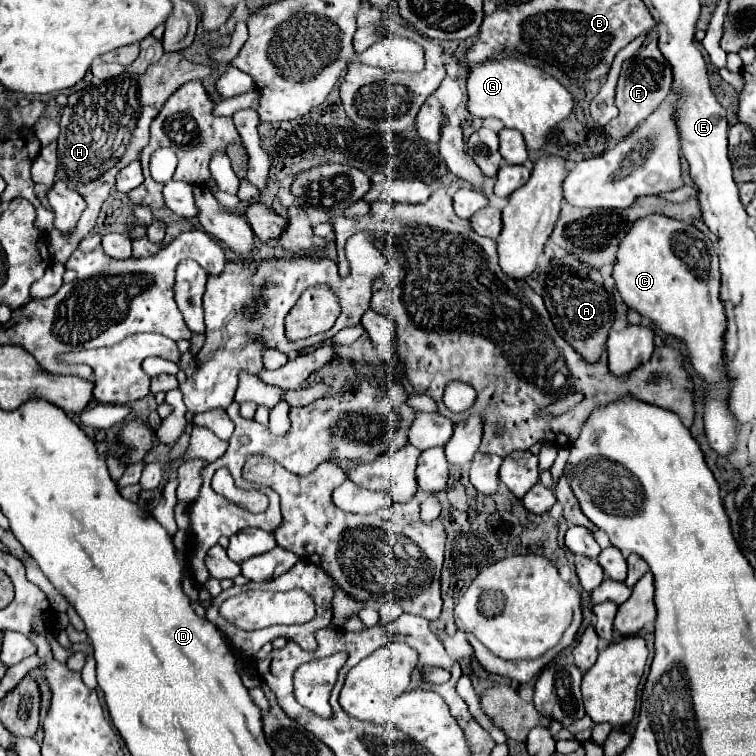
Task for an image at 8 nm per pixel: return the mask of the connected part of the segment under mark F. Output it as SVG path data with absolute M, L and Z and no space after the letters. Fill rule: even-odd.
M651 30L645 40L645 48L639 48L637 54L625 60L623 64L615 96L615 106L619 108L619 116L613 118L609 124L605 124L605 134L615 140L621 140L629 132L633 132L633 128L639 122L643 122L669 96L671 84L673 84L673 72L665 56L661 56L661 50L657 48L657 32Z

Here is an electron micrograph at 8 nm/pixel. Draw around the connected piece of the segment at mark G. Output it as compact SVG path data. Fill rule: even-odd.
M513 56L489 58L471 68L467 94L469 114L477 118L497 118L505 124L505 128L519 130L529 150L539 150L545 142L549 142L555 126L565 120L573 108L573 96L553 76Z

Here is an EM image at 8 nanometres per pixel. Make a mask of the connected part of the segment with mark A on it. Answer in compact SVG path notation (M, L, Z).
M579 260L573 262L573 266L561 264L561 262L551 262L545 270L539 272L537 278L541 286L541 296L545 300L545 306L551 314L551 320L561 336L587 360L587 362L597 362L611 324L613 324L613 296L605 290L603 276L599 268L593 268L589 264L581 264Z

